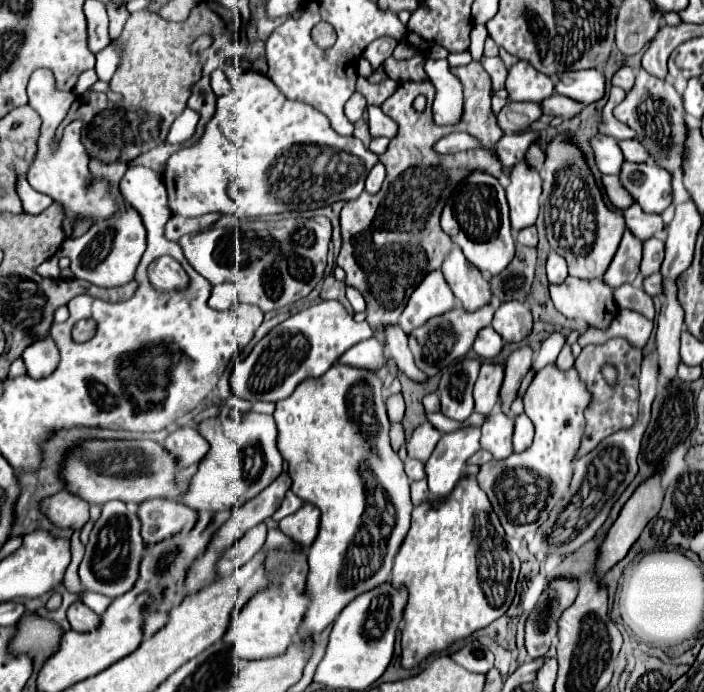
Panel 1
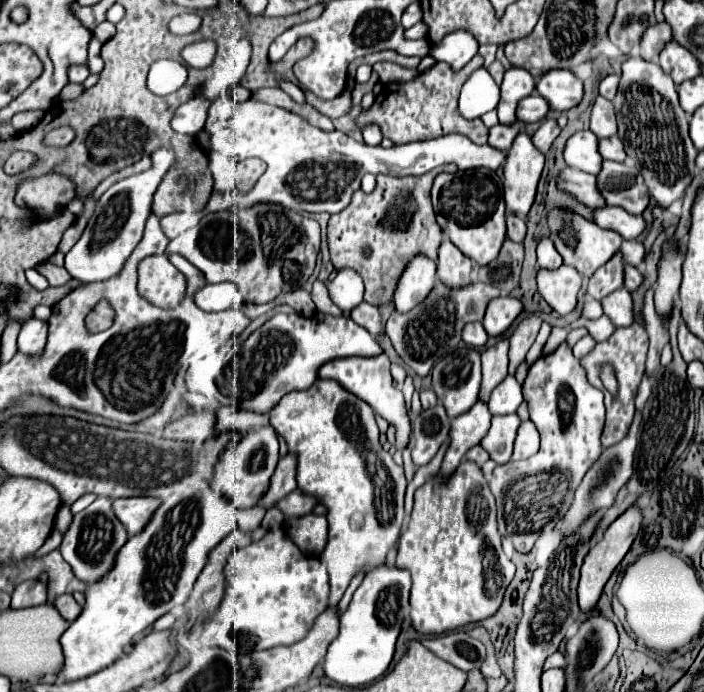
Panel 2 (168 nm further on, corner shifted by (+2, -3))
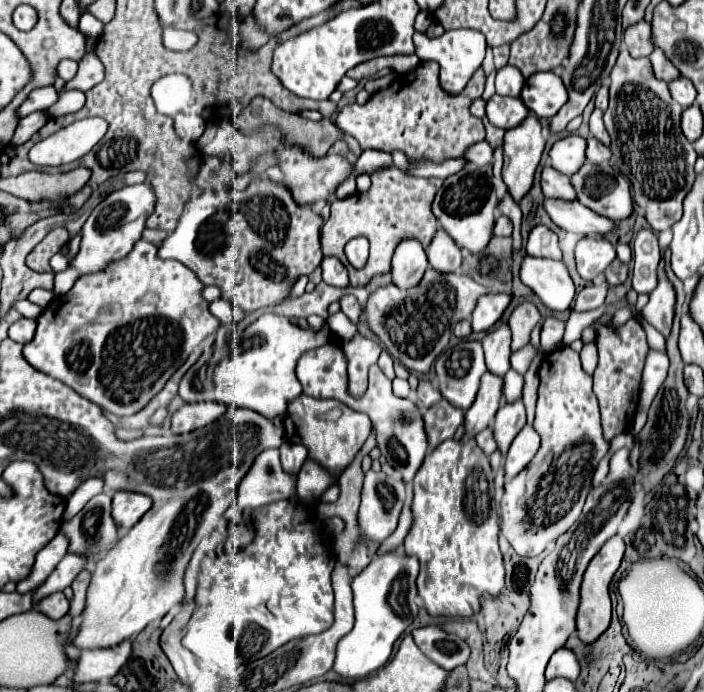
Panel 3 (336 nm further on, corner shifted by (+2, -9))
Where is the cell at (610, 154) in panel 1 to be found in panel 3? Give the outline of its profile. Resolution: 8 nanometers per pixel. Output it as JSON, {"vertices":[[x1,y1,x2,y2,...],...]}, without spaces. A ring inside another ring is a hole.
{"vertices":[[568,135,554,143,550,149,550,163,556,171,570,177,586,161,586,139,580,135]]}

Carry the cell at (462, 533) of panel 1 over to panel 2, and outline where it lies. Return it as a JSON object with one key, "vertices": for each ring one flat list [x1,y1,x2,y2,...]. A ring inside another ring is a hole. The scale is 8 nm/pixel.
{"vertices":[[464,459,458,469,442,479,430,477,414,495,414,511,410,515,406,531,400,535,396,565,412,573,412,623,418,633,446,633,468,625,470,621,482,621,492,617,504,597,506,587,514,577,514,563,504,555,500,535,496,527,496,503,482,469]]}

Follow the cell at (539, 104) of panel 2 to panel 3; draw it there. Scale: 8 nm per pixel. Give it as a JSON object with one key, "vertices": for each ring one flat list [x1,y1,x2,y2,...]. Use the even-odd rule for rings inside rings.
{"vertices":[[494,95,492,99,488,99,488,105,486,105,486,117,490,119,492,125,502,129,512,129,520,125,520,121,526,119,528,115,530,115,530,109,526,109,524,101,514,97]]}

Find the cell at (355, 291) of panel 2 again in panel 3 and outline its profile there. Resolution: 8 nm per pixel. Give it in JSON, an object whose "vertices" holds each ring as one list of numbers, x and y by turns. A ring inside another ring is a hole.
{"vertices":[[324,257,320,267,322,267,322,279,324,279,328,285,342,287,342,289,350,285,346,267,344,267,336,257]]}

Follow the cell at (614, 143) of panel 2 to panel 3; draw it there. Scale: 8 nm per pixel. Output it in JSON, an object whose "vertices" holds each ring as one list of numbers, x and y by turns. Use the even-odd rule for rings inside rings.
{"vertices":[[588,139,588,149,586,149,586,159,590,161,590,163,608,163,610,161,610,157,612,157,612,151,606,147,606,145,602,145,598,139]]}

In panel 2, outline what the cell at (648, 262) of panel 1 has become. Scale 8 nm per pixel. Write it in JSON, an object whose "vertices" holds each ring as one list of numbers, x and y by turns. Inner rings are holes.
{"vertices":[[624,241,622,247,622,259,628,263,628,265,638,265,642,259,644,259,644,245,640,241]]}

